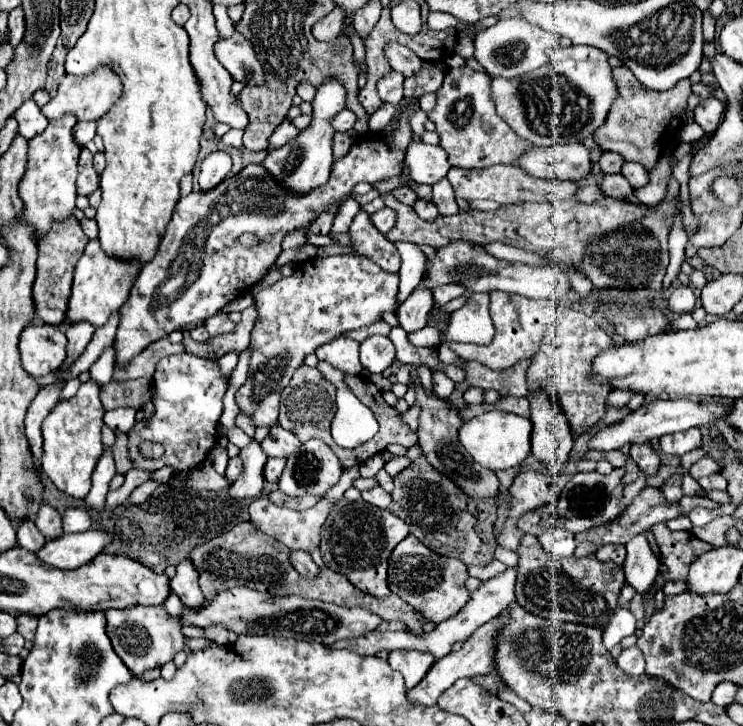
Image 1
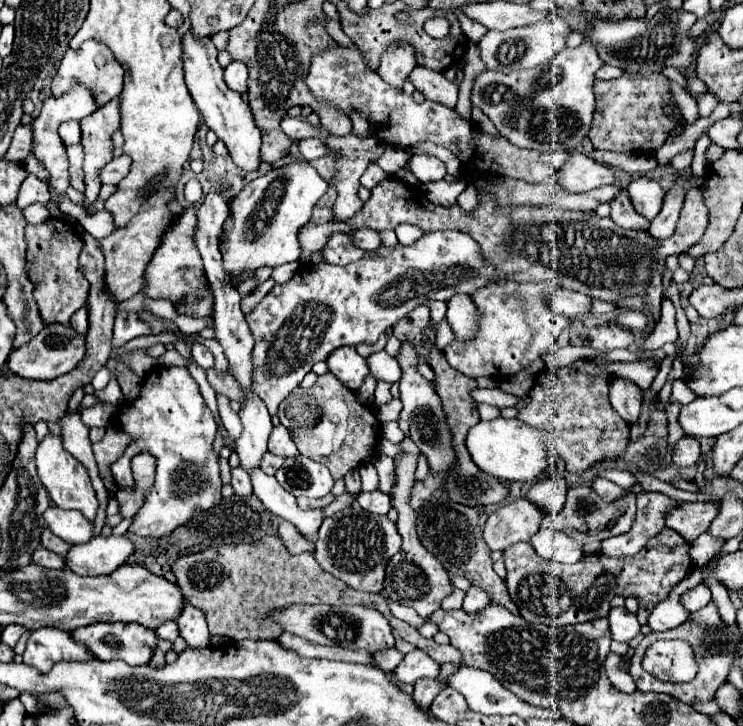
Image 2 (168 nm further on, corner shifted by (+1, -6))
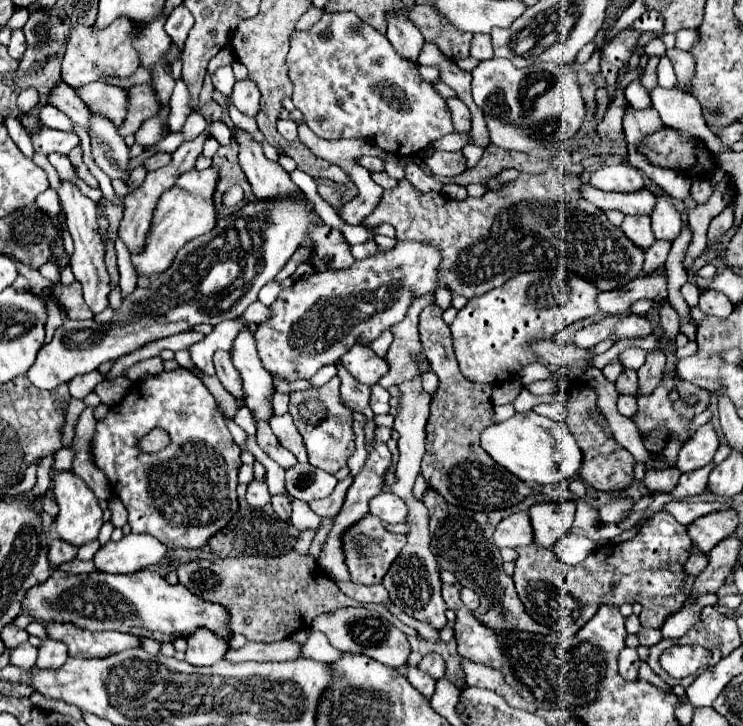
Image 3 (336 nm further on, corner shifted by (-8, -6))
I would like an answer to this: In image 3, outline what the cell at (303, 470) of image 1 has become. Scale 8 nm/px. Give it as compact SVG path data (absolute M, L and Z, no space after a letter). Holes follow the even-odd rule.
M296 463L292 469L286 471L286 491L302 501L314 501L328 497L338 479L322 469L312 467L310 463Z

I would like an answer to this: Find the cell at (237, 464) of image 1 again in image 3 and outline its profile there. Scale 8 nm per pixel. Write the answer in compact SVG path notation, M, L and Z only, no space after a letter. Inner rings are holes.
M254 479L254 481L248 485L246 501L248 501L250 507L264 507L266 503L270 503L270 493L268 493L266 481Z

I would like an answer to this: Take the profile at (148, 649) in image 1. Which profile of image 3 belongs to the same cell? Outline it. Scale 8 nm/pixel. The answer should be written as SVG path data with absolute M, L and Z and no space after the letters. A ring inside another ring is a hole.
M72 623L46 625L48 637L68 645L70 657L110 657L120 651L140 649L140 637L120 631L84 631Z

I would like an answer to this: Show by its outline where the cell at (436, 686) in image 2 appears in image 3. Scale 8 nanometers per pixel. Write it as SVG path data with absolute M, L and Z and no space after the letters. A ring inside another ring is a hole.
M408 667L406 679L408 679L408 681L412 683L412 687L418 689L426 699L432 697L432 693L434 693L434 685L436 685L436 679L432 679L430 675L422 673L418 667Z

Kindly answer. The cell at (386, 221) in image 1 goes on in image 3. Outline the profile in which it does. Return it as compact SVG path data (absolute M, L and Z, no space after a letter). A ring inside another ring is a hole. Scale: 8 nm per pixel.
M368 239L366 243L352 245L352 247L350 247L350 251L352 251L354 259L364 259L364 257L368 257L368 255L374 255L374 253L376 253L376 249L378 249L378 245L376 245L376 241L374 241L374 239Z

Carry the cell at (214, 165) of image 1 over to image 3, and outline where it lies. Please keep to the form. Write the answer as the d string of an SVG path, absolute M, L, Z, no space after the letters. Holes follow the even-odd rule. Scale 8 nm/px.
M250 327L240 329L240 333L232 343L230 357L236 371L242 377L244 401L246 401L246 407L252 411L254 421L270 423L270 419L274 417L272 395L276 389L272 383L272 375L262 367L258 349L256 349L256 339Z

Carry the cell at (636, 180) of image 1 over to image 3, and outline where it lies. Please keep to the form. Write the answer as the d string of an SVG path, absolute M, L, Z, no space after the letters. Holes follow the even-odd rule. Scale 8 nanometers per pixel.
M656 195L656 205L650 213L650 219L652 219L652 231L654 231L656 239L674 241L678 237L682 219L668 195Z

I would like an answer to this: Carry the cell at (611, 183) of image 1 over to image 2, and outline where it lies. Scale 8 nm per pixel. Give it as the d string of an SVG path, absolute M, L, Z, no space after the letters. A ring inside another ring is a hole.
M621 193L621 195L611 203L611 219L613 219L615 223L619 223L619 227L639 229L639 231L647 231L647 229L649 229L649 221L643 219L643 217L631 207L631 201L629 201L627 193Z

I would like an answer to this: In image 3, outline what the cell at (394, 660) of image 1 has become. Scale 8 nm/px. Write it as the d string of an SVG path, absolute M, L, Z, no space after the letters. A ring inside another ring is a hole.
M428 653L428 655L424 655L424 659L418 663L418 669L424 671L424 673L428 673L428 675L432 675L434 679L444 677L444 671L446 671L444 659L442 659L438 653Z

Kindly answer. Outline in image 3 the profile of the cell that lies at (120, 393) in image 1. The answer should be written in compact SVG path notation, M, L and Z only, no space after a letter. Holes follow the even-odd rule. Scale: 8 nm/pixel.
M71 398L66 411L66 421L64 424L64 435L62 435L62 443L68 445L74 439L74 427L78 422L78 418L82 411L86 408L83 400Z

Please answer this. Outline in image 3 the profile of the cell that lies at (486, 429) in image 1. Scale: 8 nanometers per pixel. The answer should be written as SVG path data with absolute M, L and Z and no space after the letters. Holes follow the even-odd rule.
M534 411L528 413L516 413L504 423L490 425L482 431L480 437L482 449L504 469L514 473L524 483L558 483L564 479L570 479L578 473L582 465L582 451L576 445L576 439L568 431L566 423L552 421L548 417L540 417Z

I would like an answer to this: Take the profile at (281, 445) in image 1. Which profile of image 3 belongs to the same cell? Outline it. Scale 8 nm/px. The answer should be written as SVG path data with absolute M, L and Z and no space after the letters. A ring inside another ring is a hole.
M286 413L286 415L282 415L282 417L274 415L274 417L272 417L272 423L270 423L270 427L272 427L274 435L278 437L280 445L282 445L284 449L292 451L300 463L304 463L304 461L308 459L308 457L306 457L306 451L304 451L302 435L298 433L296 425L292 423L292 417L290 417L290 413Z

